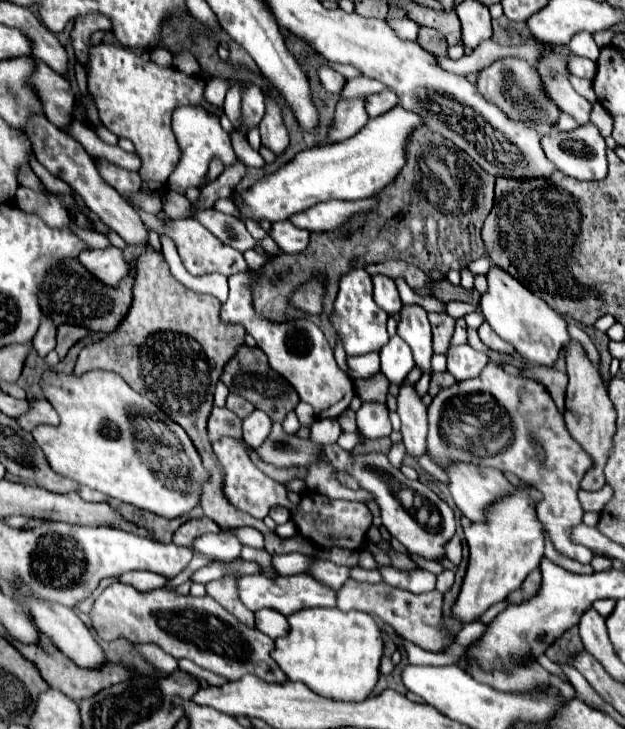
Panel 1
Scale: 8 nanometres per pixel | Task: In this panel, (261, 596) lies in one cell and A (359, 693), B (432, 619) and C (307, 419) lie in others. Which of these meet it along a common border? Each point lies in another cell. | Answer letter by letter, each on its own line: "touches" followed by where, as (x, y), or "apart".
A: touches (311, 607)
B: touches (336, 598)
C: apart

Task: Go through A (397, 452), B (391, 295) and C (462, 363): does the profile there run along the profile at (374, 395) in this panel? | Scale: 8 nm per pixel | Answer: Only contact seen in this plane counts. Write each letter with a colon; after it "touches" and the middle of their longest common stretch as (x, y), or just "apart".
A: apart
B: apart
C: apart

